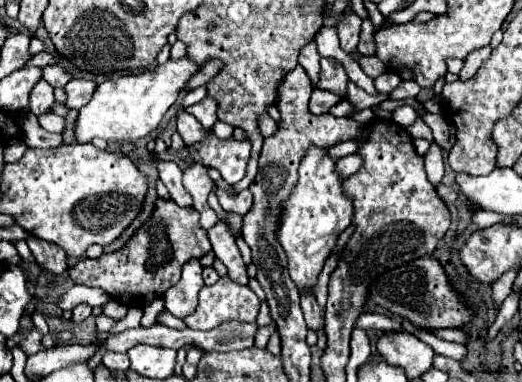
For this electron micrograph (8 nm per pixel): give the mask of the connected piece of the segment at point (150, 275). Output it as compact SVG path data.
M160 198L152 218L122 250L102 254L98 260L80 260L68 270L68 274L76 284L102 288L110 294L110 298L126 306L144 308L180 280L180 270L188 260L202 258L208 252L212 252L212 244L208 240L208 232L202 230L198 222L198 212L194 208L182 208L172 200Z

